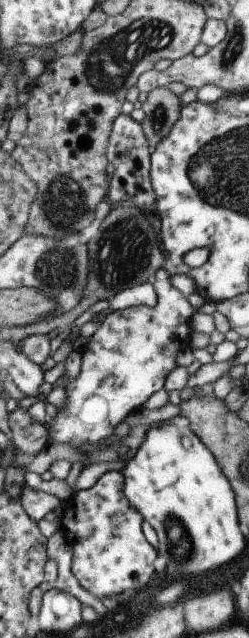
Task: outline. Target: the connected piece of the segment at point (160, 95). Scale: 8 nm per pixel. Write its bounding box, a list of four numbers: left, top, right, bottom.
[142,86,183,150]

